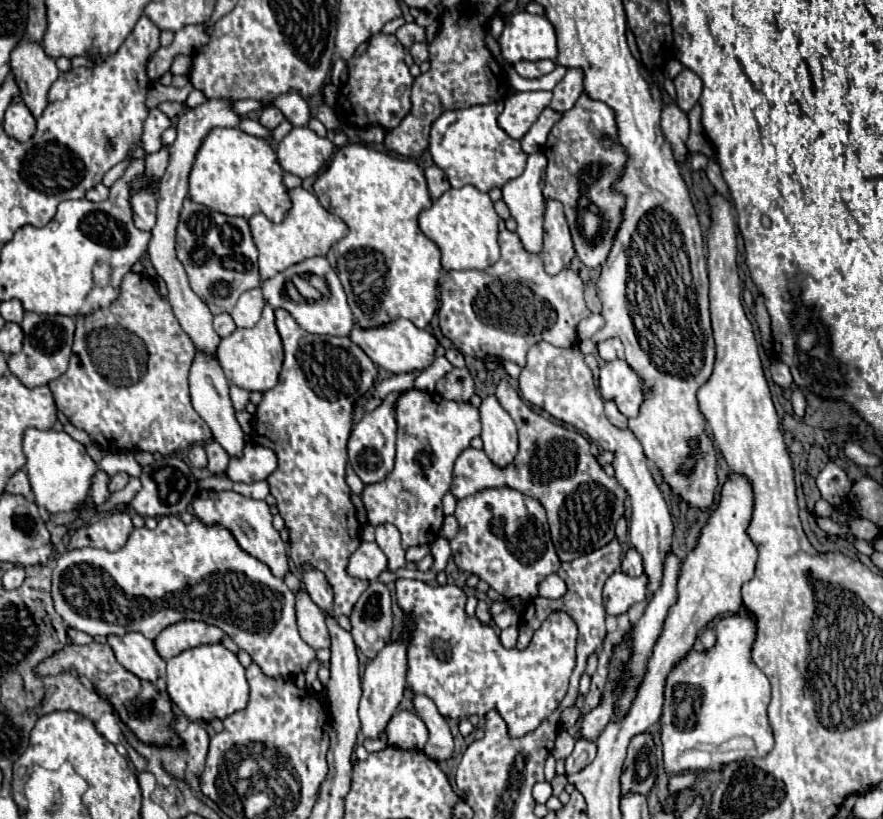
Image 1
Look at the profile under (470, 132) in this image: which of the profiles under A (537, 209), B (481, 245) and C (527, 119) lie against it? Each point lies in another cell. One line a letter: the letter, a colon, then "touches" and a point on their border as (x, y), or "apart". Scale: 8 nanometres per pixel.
A: touches (519, 175)
B: touches (470, 185)
C: touches (502, 127)

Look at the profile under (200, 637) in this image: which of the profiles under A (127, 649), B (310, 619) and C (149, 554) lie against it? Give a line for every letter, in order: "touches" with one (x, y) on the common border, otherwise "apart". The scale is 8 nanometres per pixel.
A: touches (158, 652)
B: apart
C: touches (195, 620)

